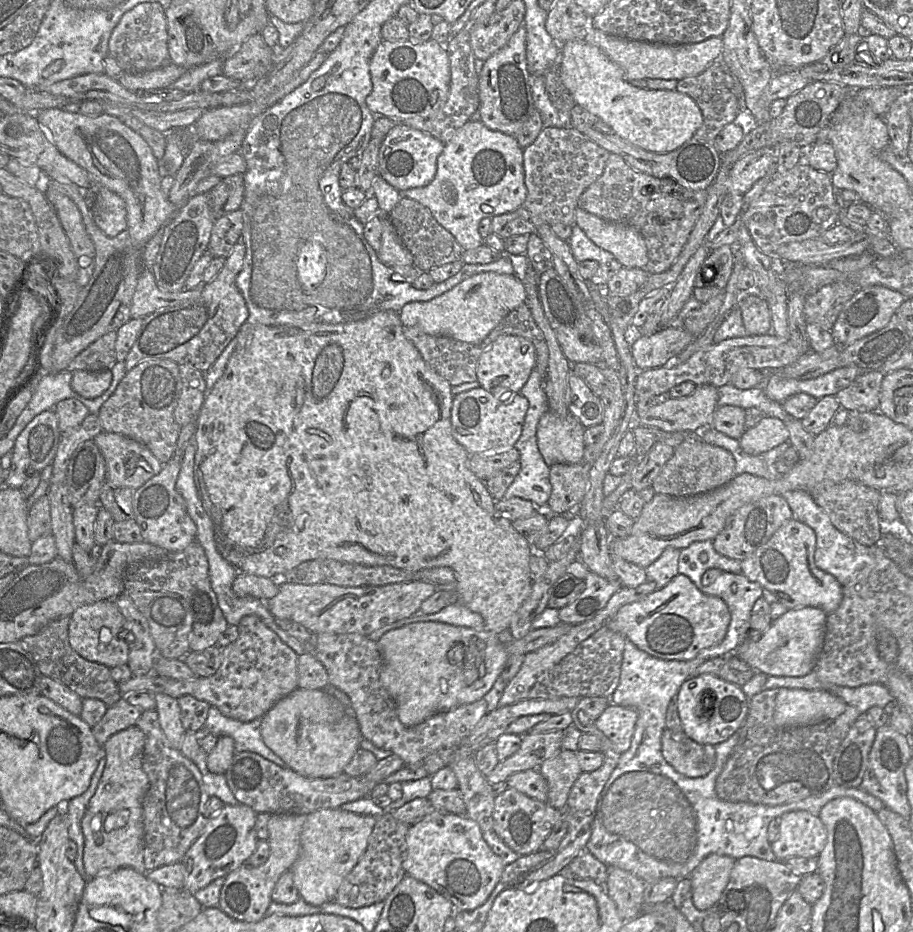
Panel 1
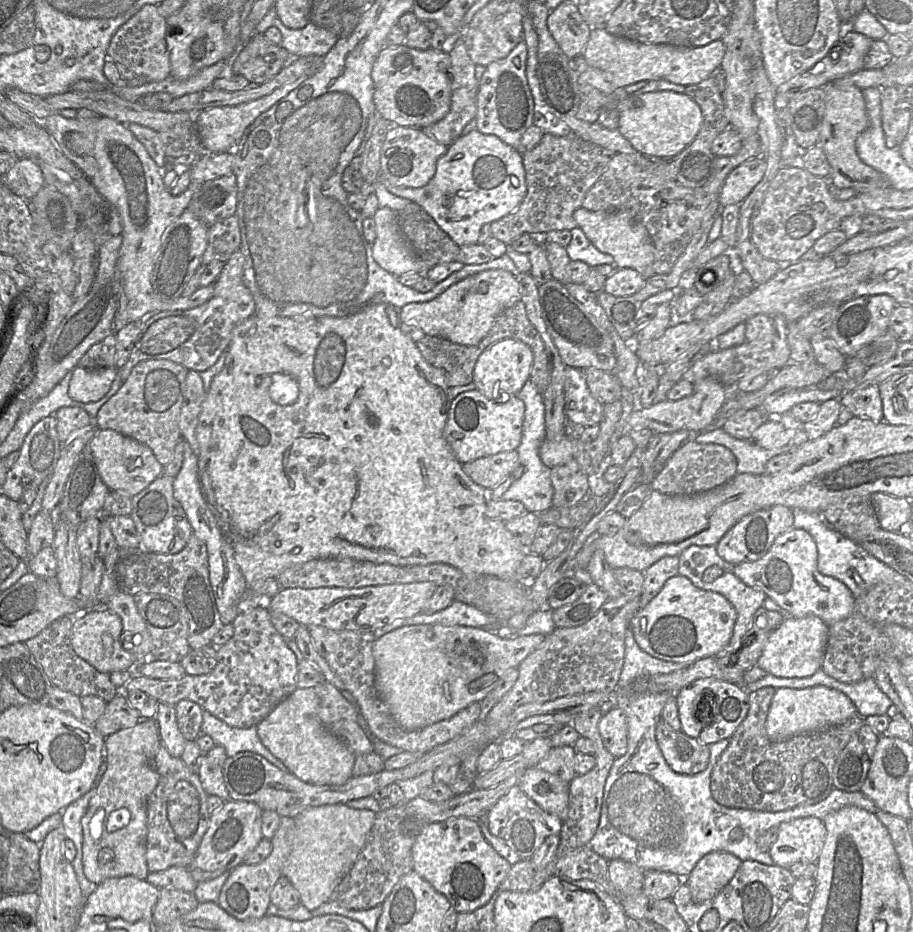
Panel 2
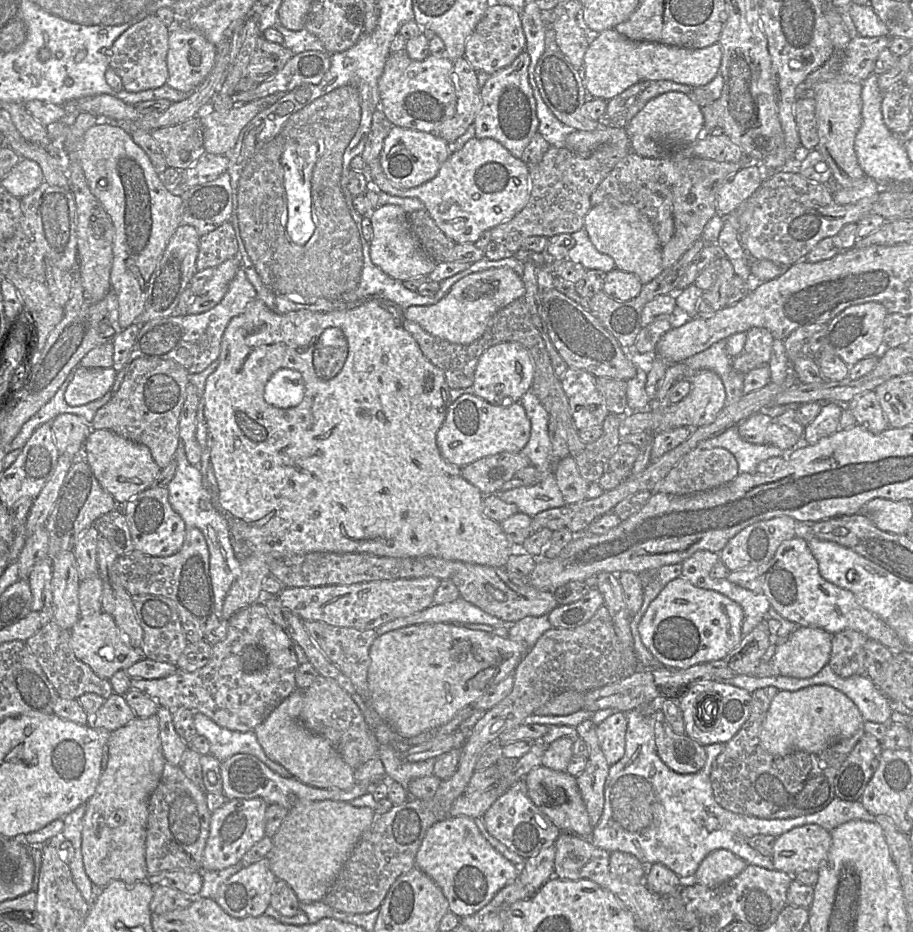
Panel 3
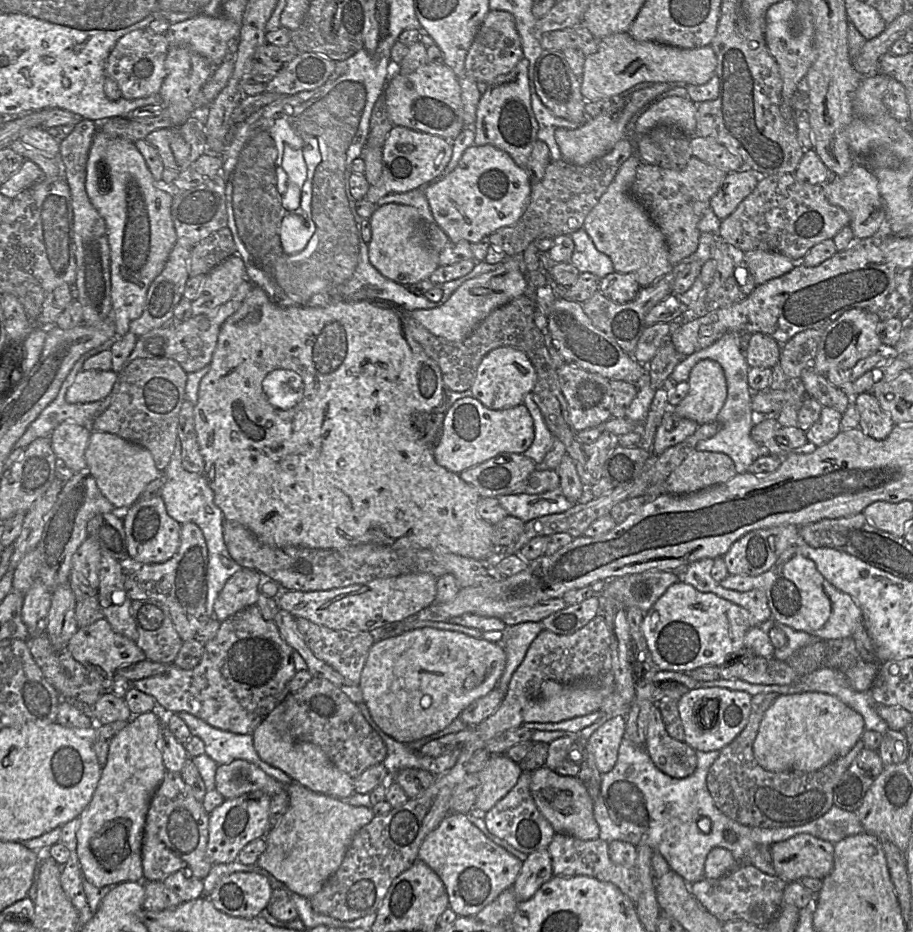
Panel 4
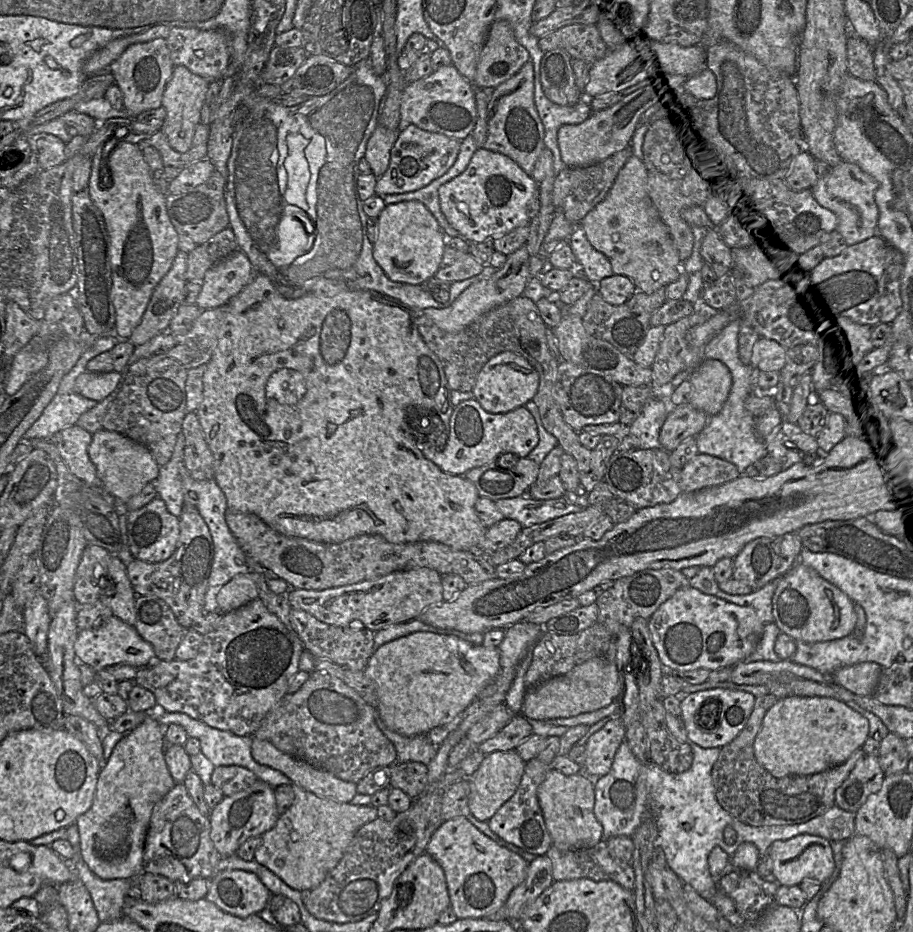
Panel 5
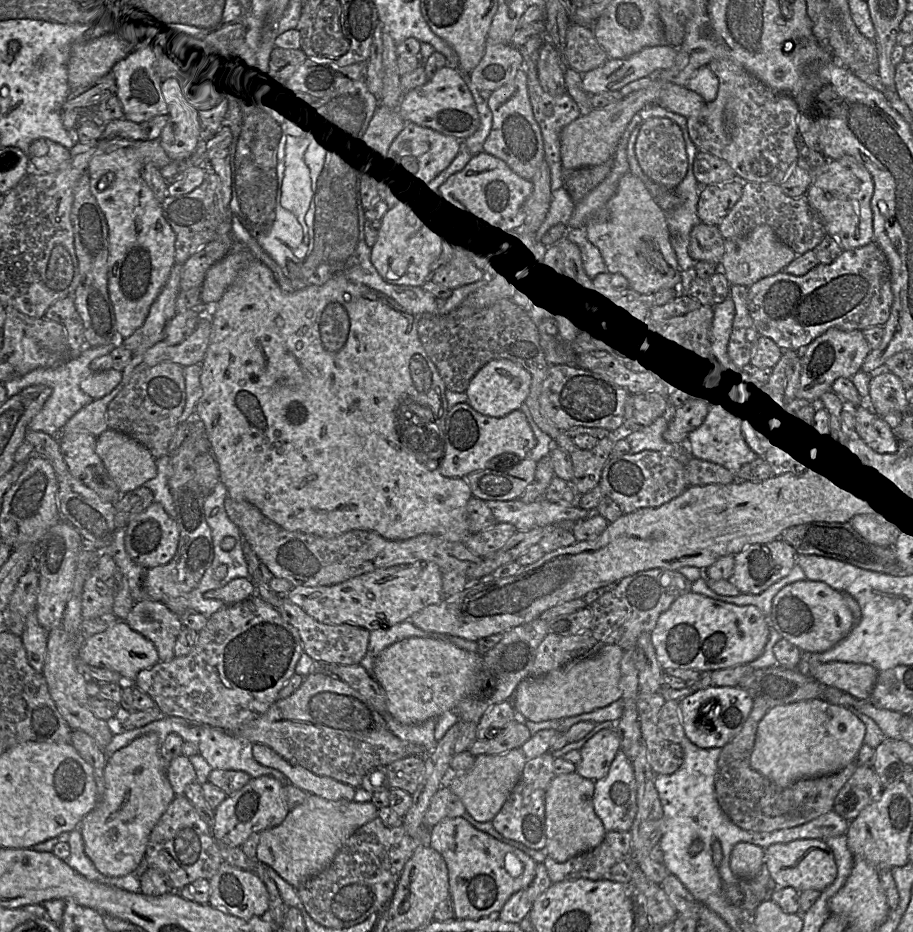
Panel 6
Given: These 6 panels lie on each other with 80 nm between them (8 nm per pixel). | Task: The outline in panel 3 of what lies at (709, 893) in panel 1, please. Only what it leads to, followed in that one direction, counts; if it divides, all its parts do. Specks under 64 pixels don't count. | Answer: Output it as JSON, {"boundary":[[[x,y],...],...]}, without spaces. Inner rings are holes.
{"boundary":[[[717,849],[702,860],[694,879],[697,883],[714,888],[739,875],[747,865],[731,851]]]}

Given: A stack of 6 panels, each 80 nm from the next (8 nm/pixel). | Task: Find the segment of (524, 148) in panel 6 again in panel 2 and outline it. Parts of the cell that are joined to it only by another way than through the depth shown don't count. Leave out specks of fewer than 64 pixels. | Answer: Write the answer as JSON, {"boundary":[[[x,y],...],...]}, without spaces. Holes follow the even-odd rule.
{"boundary":[[[522,40],[507,57],[487,65],[478,84],[477,130],[497,136],[517,150],[523,133],[534,124],[534,99],[526,76],[527,59],[527,45]]]}

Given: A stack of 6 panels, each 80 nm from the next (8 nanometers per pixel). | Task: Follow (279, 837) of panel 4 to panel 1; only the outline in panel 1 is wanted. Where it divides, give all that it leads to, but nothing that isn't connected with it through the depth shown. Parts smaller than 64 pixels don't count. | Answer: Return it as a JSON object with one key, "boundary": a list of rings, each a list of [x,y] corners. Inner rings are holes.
{"boundary":[[[341,808],[319,809],[307,814],[300,835],[300,855],[291,867],[300,898],[320,907],[334,901],[343,879],[365,852],[376,818]]]}

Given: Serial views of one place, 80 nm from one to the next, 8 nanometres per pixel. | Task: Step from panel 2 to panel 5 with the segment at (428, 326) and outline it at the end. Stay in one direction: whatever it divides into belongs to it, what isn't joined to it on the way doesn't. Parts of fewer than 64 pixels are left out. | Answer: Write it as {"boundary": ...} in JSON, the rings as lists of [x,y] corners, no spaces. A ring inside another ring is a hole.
{"boundary":[[[523,245],[507,256],[504,265],[491,274],[488,278],[471,284],[456,300],[446,308],[426,308],[422,312],[431,319],[438,328],[449,333],[457,333],[465,329],[472,322],[496,306],[504,304],[518,296],[523,296],[523,291],[529,280],[530,255]]]}

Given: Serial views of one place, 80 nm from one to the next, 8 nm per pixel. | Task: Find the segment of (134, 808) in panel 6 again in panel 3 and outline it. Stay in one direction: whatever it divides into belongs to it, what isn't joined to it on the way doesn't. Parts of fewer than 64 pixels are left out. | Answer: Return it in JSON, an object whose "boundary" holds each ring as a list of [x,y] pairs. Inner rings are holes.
{"boundary":[[[157,716],[136,717],[111,732],[107,750],[107,766],[101,772],[94,794],[86,803],[81,832],[84,870],[90,881],[99,887],[105,887],[115,880],[136,882],[147,879],[145,841],[148,804],[166,763]],[[95,815],[101,815],[104,820],[100,832],[92,831]]]}

